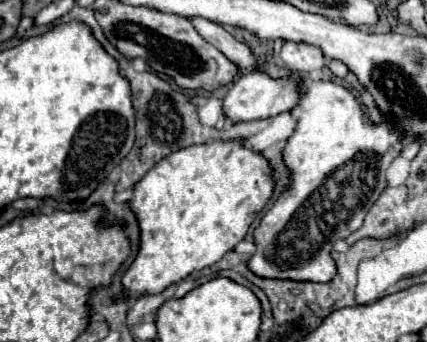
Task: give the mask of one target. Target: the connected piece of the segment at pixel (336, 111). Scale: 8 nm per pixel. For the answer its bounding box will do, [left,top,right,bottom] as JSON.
[248,73,402,283]

